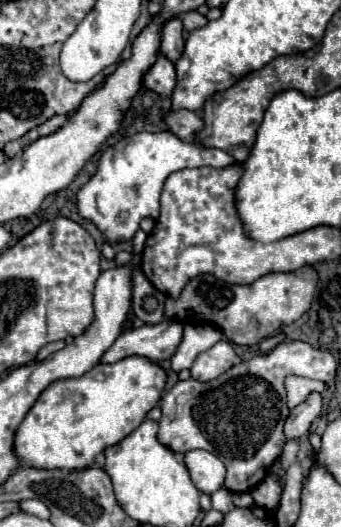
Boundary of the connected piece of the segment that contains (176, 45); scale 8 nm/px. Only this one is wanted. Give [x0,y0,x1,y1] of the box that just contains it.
[161,18,185,62]

